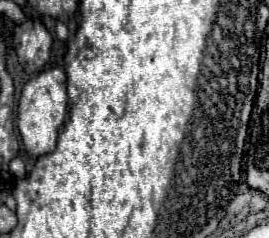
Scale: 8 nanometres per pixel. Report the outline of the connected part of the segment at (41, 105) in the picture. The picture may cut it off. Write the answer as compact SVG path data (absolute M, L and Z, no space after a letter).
M50 68L46 72L40 72L22 88L20 104L18 104L18 130L22 136L24 148L32 160L44 154L50 154L54 150L58 128L66 118L66 106L68 106L66 74L62 68Z

